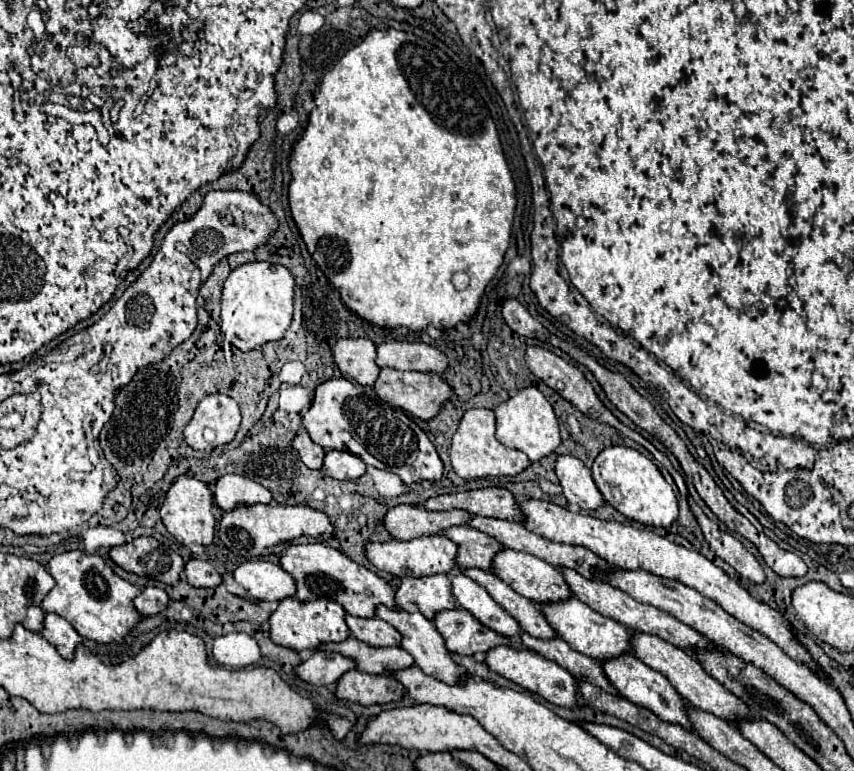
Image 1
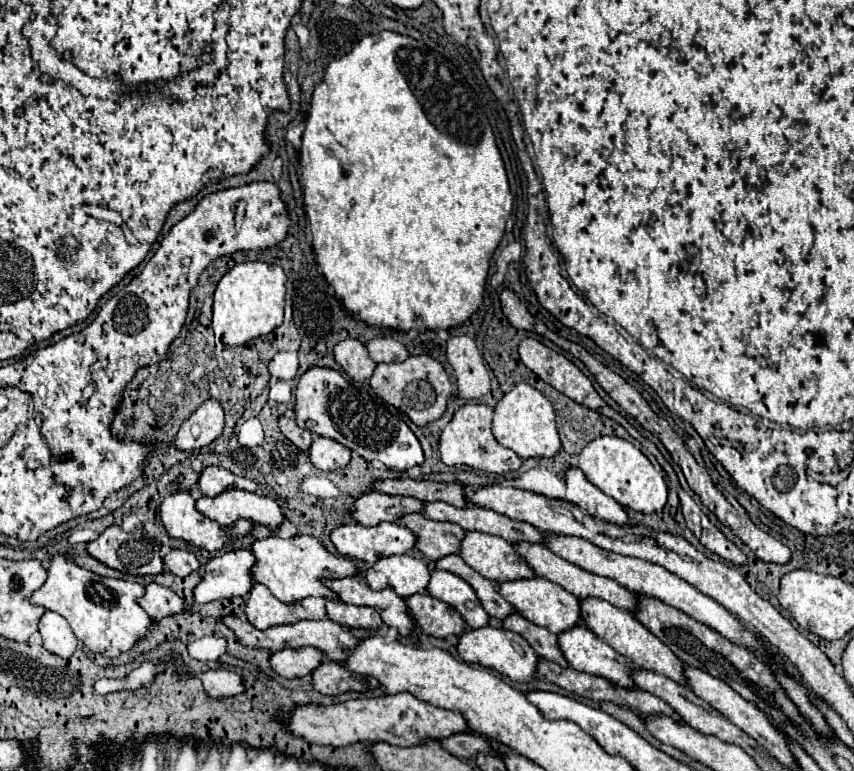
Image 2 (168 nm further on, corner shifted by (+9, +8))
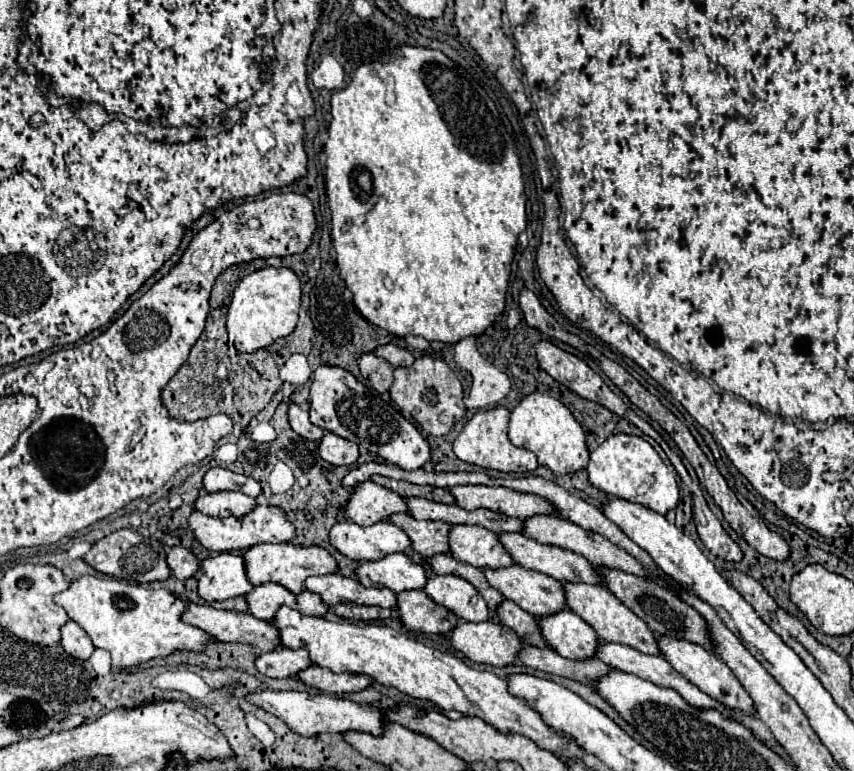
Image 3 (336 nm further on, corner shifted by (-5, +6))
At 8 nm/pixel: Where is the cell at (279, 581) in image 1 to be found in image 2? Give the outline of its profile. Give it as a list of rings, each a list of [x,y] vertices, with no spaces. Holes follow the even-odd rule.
[[[230,550],[222,556],[210,558],[208,564],[204,566],[202,580],[194,588],[194,600],[198,604],[206,604],[206,602],[212,602],[212,600],[218,600],[218,598],[246,596],[248,590],[252,588],[252,578],[250,578],[252,562],[254,562],[254,554],[250,550]]]

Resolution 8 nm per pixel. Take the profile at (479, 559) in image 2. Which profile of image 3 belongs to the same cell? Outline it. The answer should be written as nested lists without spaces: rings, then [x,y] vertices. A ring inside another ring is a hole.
[[[452,526],[450,550],[456,560],[468,562],[476,568],[508,568],[516,562],[504,550],[500,538],[482,526]]]

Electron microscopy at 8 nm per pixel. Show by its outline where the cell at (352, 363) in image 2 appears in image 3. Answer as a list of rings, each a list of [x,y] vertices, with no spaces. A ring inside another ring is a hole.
[[[366,352],[360,356],[358,366],[360,366],[362,378],[368,382],[368,386],[372,386],[378,392],[388,392],[388,388],[394,380],[392,378],[394,368],[390,362],[374,356],[374,352]]]

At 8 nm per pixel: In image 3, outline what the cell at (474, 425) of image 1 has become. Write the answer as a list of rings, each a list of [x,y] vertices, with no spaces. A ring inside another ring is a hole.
[[[496,406],[490,410],[478,410],[472,420],[462,428],[458,438],[454,440],[454,454],[468,464],[492,468],[498,472],[532,472],[536,470],[538,462],[530,450],[516,448],[508,440],[508,418],[510,412],[504,406]]]

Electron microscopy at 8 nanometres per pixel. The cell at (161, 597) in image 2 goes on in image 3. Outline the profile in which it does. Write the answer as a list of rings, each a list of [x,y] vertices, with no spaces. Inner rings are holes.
[[[178,596],[186,608],[182,612],[182,622],[186,624],[194,624],[196,628],[204,630],[206,634],[218,638],[220,642],[240,642],[240,644],[248,644],[248,646],[256,646],[260,652],[272,652],[276,648],[282,646],[282,640],[278,636],[278,628],[274,628],[274,624],[270,622],[262,622],[256,620],[252,614],[240,614],[240,612],[226,612],[226,610],[216,610],[212,606],[198,606],[190,600],[186,600],[186,596]]]

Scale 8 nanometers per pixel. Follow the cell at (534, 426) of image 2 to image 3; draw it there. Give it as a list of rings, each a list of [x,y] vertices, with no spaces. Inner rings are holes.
[[[542,392],[524,396],[520,404],[512,410],[508,438],[514,446],[534,452],[538,464],[548,466],[556,474],[570,474],[588,466],[588,448],[580,424],[560,400]]]

